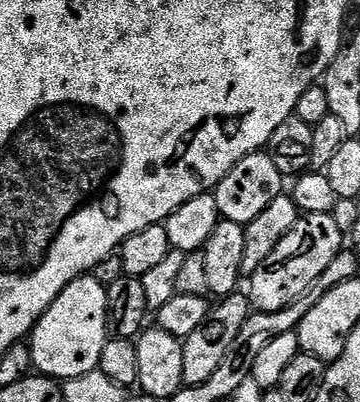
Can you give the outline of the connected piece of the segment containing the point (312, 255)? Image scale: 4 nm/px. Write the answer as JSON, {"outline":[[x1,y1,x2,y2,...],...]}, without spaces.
{"outline":[[305,215,298,218,295,229,291,229,291,233,287,233,287,237,283,237,283,241,275,245,271,257,267,257,267,261,263,261,263,265,259,265,257,272,248,280,247,294,250,304,257,311,274,311,283,309,294,303,296,299,300,299,305,290,313,286,319,273,323,273,323,269,327,269,327,265,331,265,331,261,335,261,335,257,343,250,341,242,343,236,339,225,335,225,332,215]]}

